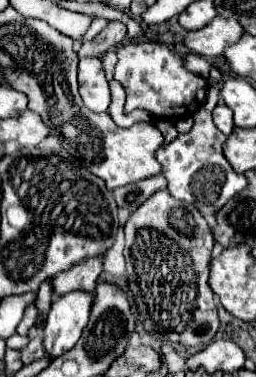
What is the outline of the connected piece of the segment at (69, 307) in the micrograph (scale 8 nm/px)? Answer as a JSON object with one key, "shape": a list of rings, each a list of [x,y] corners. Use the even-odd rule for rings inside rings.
{"shape":[[[72,291],[70,295],[54,299],[44,323],[44,351],[50,361],[74,349],[88,323],[90,305],[92,295],[84,291]]]}

